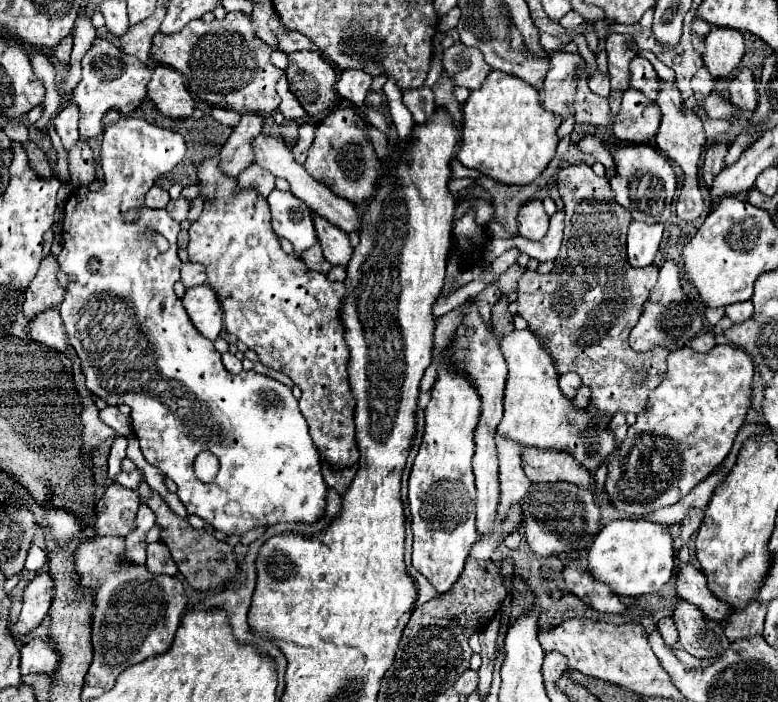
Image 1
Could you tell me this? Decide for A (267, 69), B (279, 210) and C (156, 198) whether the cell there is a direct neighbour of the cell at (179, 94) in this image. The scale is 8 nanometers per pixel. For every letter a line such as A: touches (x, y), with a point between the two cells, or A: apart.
A: touches (180, 74)
B: apart
C: apart

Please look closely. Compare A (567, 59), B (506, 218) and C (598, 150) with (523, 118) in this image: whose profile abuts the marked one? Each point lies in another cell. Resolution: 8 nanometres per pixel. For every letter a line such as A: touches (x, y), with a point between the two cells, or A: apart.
A: touches (547, 107)
B: touches (506, 183)
C: apart

